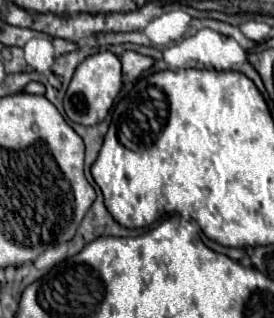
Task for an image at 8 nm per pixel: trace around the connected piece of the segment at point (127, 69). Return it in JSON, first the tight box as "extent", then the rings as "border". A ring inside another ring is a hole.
{"extent":[122,51,154,81],"border":[[[126,51],[122,57],[122,75],[124,75],[124,81],[136,81],[146,69],[150,69],[154,65],[154,59],[152,57],[144,57],[136,51]]]}

